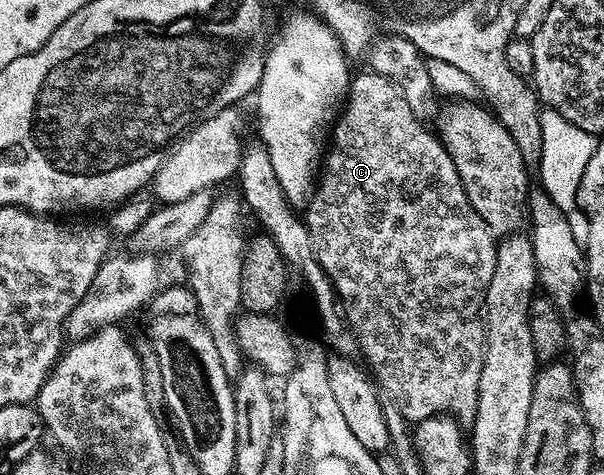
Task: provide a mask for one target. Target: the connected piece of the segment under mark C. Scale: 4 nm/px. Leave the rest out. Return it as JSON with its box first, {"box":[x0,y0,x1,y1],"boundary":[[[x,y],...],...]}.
{"box":[303,70,497,426],"boundary":[[[364,70],[352,77],[349,82],[348,97],[331,129],[331,147],[323,160],[323,171],[319,176],[313,199],[308,201],[303,219],[309,226],[309,237],[313,243],[313,254],[317,263],[333,283],[333,291],[339,301],[343,319],[357,341],[360,355],[369,359],[368,367],[379,385],[380,391],[407,418],[427,416],[450,416],[461,426],[472,425],[477,417],[477,395],[479,394],[479,374],[483,374],[485,357],[485,321],[483,309],[487,286],[491,274],[495,274],[497,240],[487,222],[471,206],[463,190],[463,182],[455,170],[455,162],[447,154],[440,140],[412,112],[404,94],[387,78],[370,70]]]}

